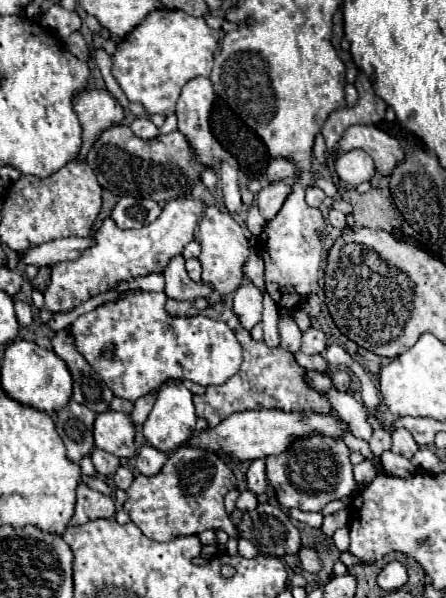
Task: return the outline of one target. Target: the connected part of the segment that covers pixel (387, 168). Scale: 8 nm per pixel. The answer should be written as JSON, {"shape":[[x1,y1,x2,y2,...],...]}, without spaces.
{"shape":[[353,125,345,131,339,151,351,151,355,147,367,151,373,157,377,171,385,177,389,177,393,169,405,159,405,147,401,141,377,129,375,125]]}

